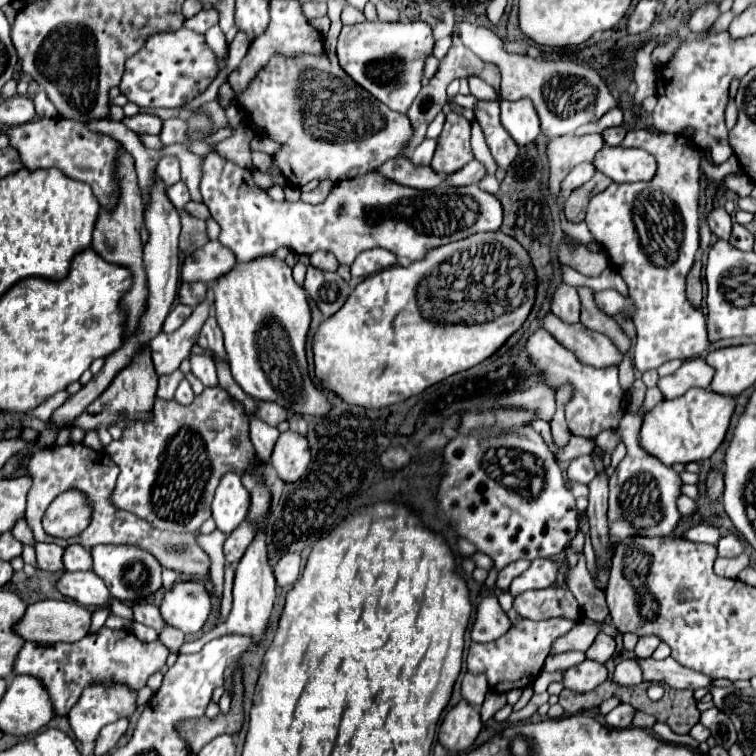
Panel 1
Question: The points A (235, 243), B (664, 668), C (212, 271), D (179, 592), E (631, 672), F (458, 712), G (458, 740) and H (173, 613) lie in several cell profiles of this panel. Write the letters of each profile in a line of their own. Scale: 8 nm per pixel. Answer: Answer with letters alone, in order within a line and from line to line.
A
B
C
D H
E
F G

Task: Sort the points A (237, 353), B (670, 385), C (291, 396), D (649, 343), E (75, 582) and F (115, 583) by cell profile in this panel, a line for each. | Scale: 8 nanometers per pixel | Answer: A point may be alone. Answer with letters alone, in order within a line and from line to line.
A C
B
D
E
F

